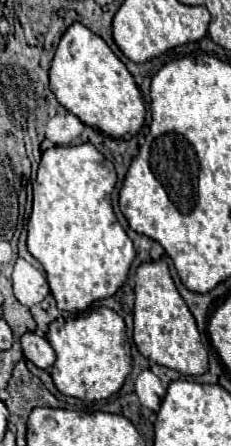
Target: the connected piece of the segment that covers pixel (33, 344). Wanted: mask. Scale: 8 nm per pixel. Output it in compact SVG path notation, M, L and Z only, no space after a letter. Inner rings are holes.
M24 333L20 337L22 341L22 351L24 351L24 357L28 361L32 361L36 367L40 369L48 369L54 359L56 359L56 353L54 349L50 347L50 343L46 341L46 337L42 335L36 335L36 333Z

